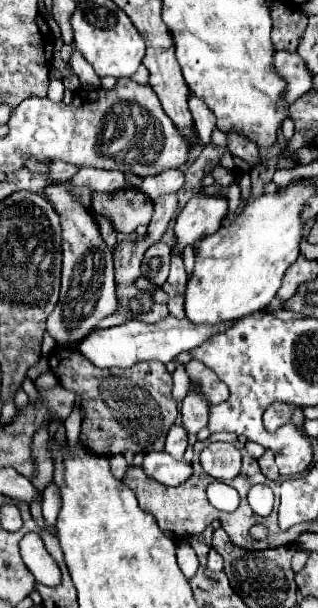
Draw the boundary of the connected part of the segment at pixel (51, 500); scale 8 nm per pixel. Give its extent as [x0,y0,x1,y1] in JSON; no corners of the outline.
[43,483,61,525]

